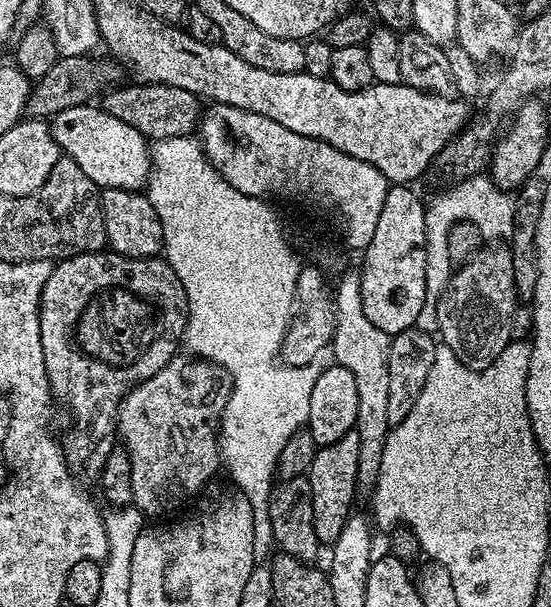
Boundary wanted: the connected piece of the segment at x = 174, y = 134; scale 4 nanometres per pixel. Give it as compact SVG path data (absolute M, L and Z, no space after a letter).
M141 82L137 86L118 85L110 89L100 99L99 105L115 120L123 120L123 124L131 124L135 132L139 132L147 140L163 138L187 138L198 129L203 117L202 103L191 92L184 88L171 88L158 82Z

